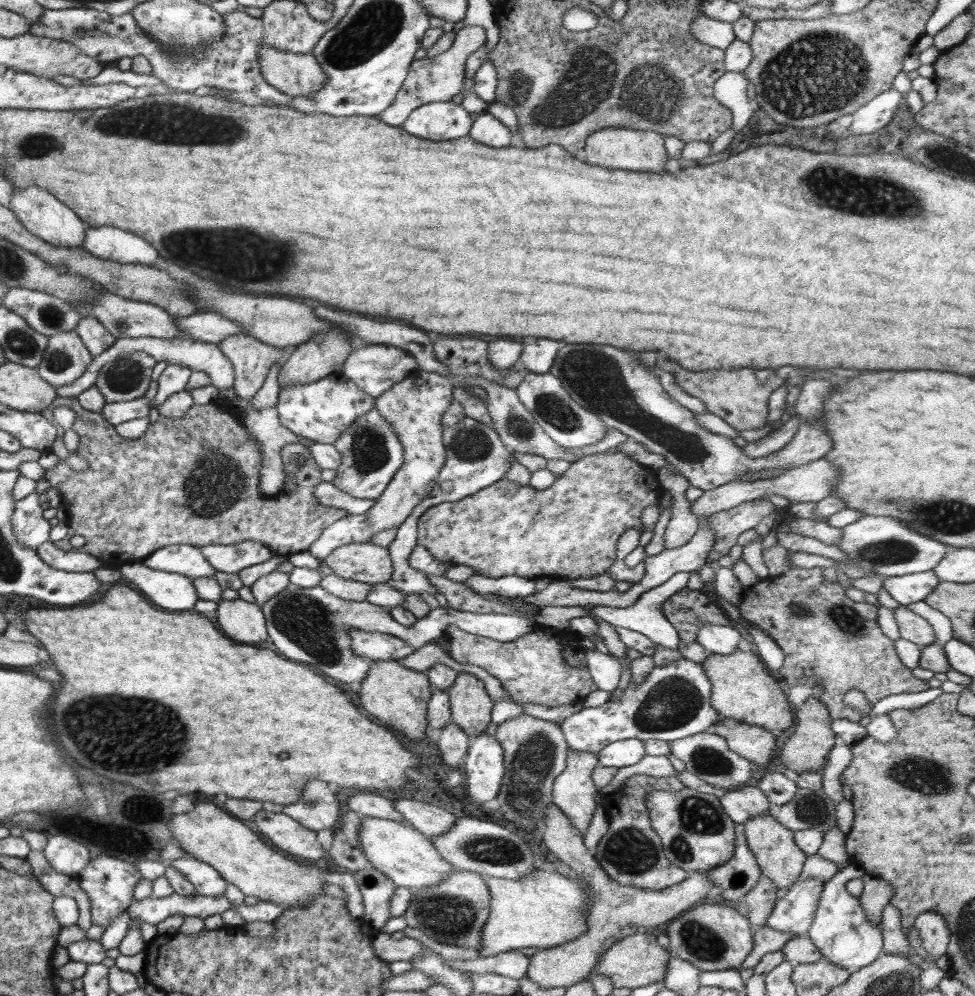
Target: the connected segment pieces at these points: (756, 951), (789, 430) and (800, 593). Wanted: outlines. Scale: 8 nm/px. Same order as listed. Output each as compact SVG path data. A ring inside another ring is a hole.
M762 925L755 929L753 933L754 946L750 954L746 956L740 968L736 969L739 971L741 968L754 968L760 962L764 954L781 951L788 940L792 940L794 937L794 933L780 932L775 928Z
M794 414L782 424L781 428L772 430L765 437L760 438L760 440L747 443L741 449L746 456L753 459L772 454L784 448L794 438L802 421L797 414Z
M793 567L780 576L763 575L760 581L743 591L742 617L767 632L784 651L784 662L775 675L793 687L801 678L815 676L822 685L820 702L829 708L829 716L859 722L863 716L849 707L843 696L855 688L875 705L891 694L928 690L927 681L916 678L898 658L894 641L880 630L879 605L856 602L847 597L836 580L826 582L822 567Z

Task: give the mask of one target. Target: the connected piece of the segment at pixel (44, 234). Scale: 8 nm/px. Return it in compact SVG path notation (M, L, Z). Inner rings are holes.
M36 186L28 188L15 188L12 193L9 209L20 221L20 224L31 232L33 236L48 242L56 247L75 248L82 247L86 237L87 226L83 220L74 214L68 206L60 202L53 194L46 189Z

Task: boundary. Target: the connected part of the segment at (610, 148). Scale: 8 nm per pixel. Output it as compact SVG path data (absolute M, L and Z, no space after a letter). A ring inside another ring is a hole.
M601 128L588 136L584 149L586 162L591 165L618 171L667 172L666 161L669 156L666 154L664 136L659 132L632 128Z

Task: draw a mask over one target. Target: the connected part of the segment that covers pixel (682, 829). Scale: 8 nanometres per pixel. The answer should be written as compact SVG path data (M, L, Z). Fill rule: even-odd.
M684 789L678 792L653 791L646 797L646 806L650 813L652 828L661 838L666 859L674 866L685 871L715 869L732 859L735 852L735 822L725 813L721 800L715 795L700 793L696 789Z

